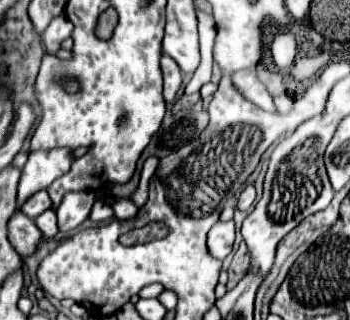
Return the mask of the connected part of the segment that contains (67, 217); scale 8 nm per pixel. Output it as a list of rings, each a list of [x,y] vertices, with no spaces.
[[[94,190],[64,194],[64,198],[62,198],[62,202],[56,210],[60,232],[68,232],[68,230],[78,228],[88,218],[94,202],[96,202],[96,192]]]

